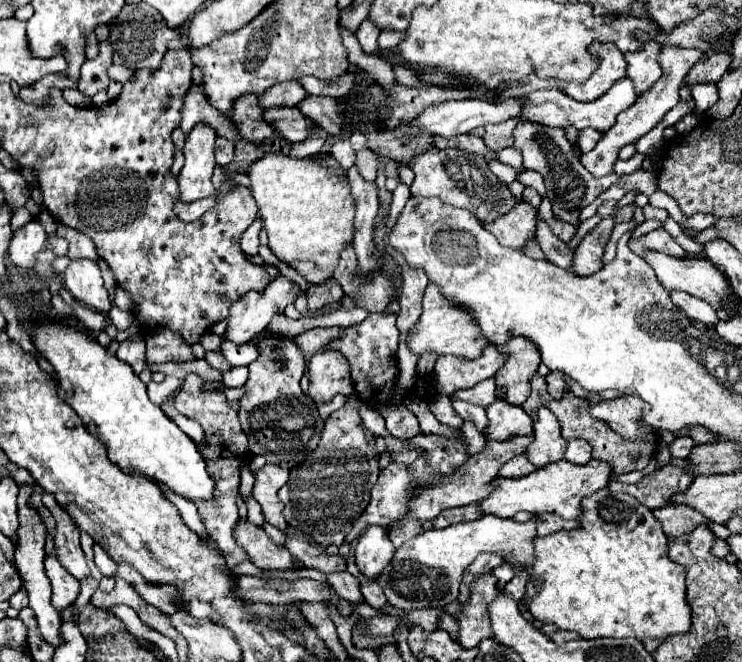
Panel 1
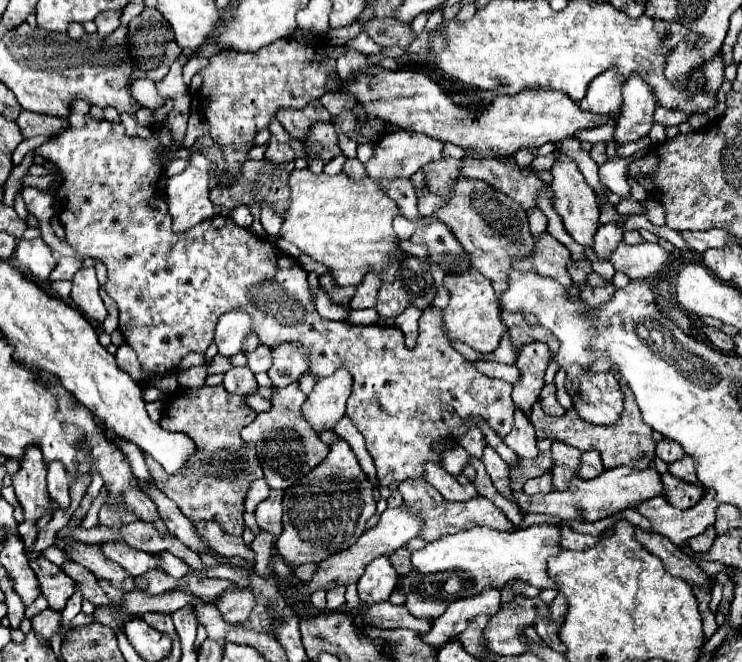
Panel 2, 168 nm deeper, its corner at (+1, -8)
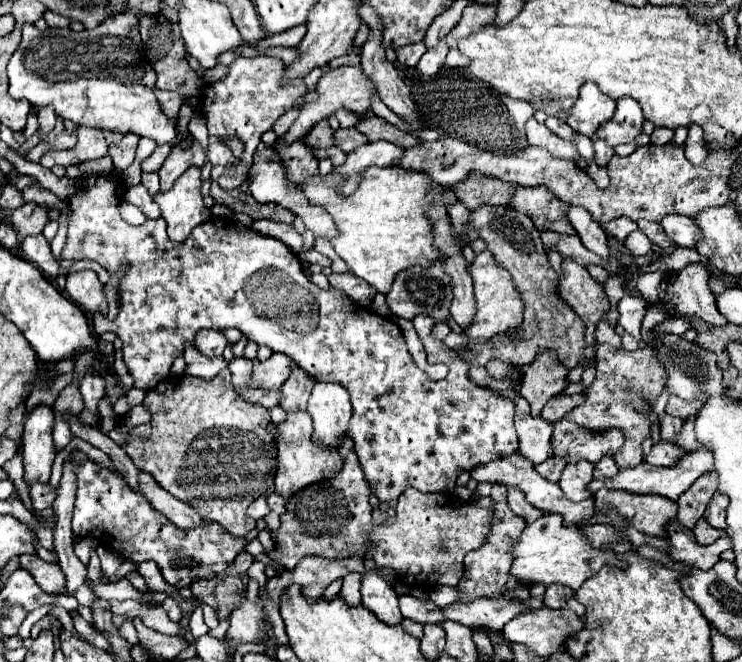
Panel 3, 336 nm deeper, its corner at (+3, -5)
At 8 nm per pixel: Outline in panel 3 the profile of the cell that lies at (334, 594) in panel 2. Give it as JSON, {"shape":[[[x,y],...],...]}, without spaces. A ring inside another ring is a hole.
{"shape":[[[347,574],[343,578],[343,586],[341,586],[339,598],[347,606],[359,606],[361,604],[361,598],[359,598],[359,578],[361,578],[361,574]]]}

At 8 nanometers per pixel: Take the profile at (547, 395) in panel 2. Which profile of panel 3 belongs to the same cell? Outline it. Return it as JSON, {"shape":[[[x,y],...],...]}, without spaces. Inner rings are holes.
{"shape":[[[557,394],[557,396],[553,396],[553,398],[545,404],[545,408],[541,410],[541,416],[543,416],[547,422],[555,424],[555,422],[561,420],[567,412],[571,412],[575,406],[579,406],[581,402],[583,402],[583,394],[571,394],[571,396]]]}

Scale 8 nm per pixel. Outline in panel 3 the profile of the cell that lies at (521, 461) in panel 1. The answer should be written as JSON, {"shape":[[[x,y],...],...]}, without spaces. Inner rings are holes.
{"shape":[[[549,458],[549,460],[541,462],[541,464],[537,464],[535,470],[537,470],[545,480],[557,482],[557,480],[559,480],[559,474],[561,474],[561,470],[563,470],[563,466],[567,466],[567,462],[559,462],[557,458]]]}

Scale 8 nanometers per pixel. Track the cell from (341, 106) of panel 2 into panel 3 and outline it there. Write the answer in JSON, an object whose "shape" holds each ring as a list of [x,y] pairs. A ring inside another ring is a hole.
{"shape":[[[337,110],[337,112],[335,112],[335,118],[339,120],[341,128],[351,128],[351,126],[355,126],[355,122],[359,120],[353,112],[347,112],[347,110]]]}

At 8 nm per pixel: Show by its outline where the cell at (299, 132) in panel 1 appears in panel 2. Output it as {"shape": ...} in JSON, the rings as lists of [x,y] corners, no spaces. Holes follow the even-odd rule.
{"shape":[[[331,123],[313,125],[313,129],[309,131],[309,135],[305,139],[305,151],[311,159],[321,159],[323,163],[329,163],[333,157],[343,155],[339,149],[337,133]]]}

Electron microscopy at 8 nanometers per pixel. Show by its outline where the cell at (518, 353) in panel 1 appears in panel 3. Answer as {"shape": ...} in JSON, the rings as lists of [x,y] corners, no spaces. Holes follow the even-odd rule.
{"shape":[[[539,350],[537,358],[523,370],[519,386],[519,394],[529,402],[533,416],[539,416],[545,402],[567,386],[565,376],[567,370],[555,350]]]}

